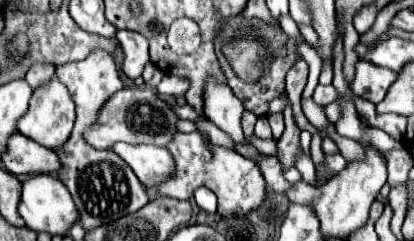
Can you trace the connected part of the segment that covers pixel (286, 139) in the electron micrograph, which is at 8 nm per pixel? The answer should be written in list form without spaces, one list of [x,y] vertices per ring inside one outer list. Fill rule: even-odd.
[[[287,99],[287,107],[283,109],[283,117],[285,117],[285,131],[281,135],[281,139],[277,141],[279,147],[279,161],[283,165],[283,169],[293,167],[295,159],[297,159],[297,151],[299,151],[299,127],[293,119],[293,109],[291,103]]]

